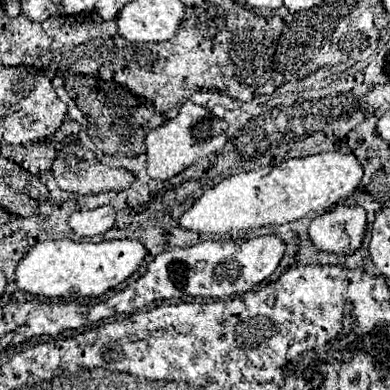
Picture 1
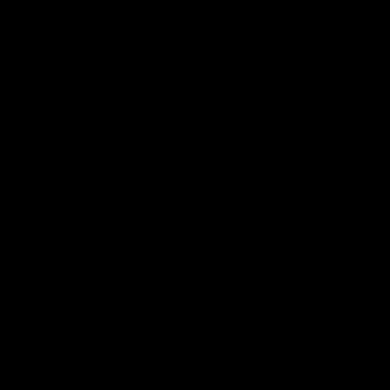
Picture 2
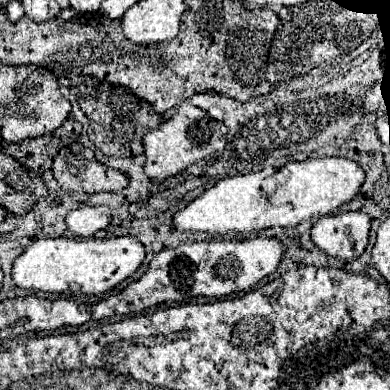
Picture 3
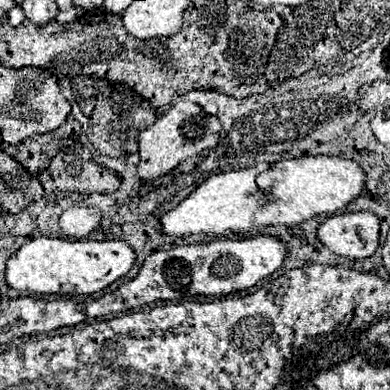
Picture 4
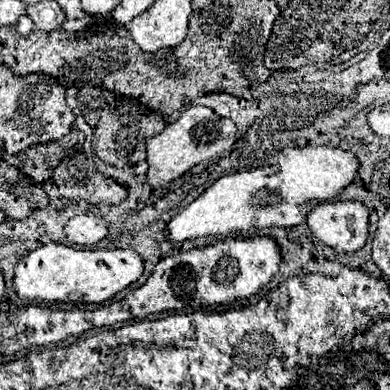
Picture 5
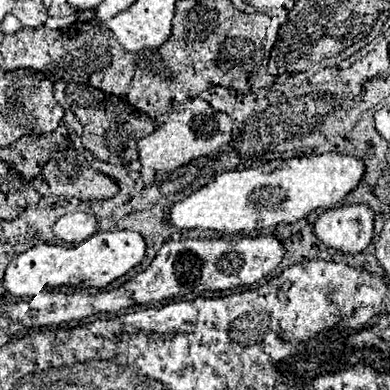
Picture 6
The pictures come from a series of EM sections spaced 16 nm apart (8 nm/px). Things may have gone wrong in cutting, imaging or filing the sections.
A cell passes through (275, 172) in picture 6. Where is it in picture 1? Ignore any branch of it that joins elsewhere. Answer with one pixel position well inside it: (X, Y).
(284, 194)

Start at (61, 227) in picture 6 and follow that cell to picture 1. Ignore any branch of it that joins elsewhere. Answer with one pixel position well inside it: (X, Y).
(89, 224)

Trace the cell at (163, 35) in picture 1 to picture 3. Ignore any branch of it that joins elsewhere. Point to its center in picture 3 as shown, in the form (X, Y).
(156, 19)

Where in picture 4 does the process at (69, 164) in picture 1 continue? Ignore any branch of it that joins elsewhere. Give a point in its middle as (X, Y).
(72, 167)

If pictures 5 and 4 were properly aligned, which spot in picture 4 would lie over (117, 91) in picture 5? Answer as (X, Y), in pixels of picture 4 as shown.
(111, 79)

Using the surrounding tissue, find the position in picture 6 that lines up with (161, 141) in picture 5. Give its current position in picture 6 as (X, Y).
(152, 142)

